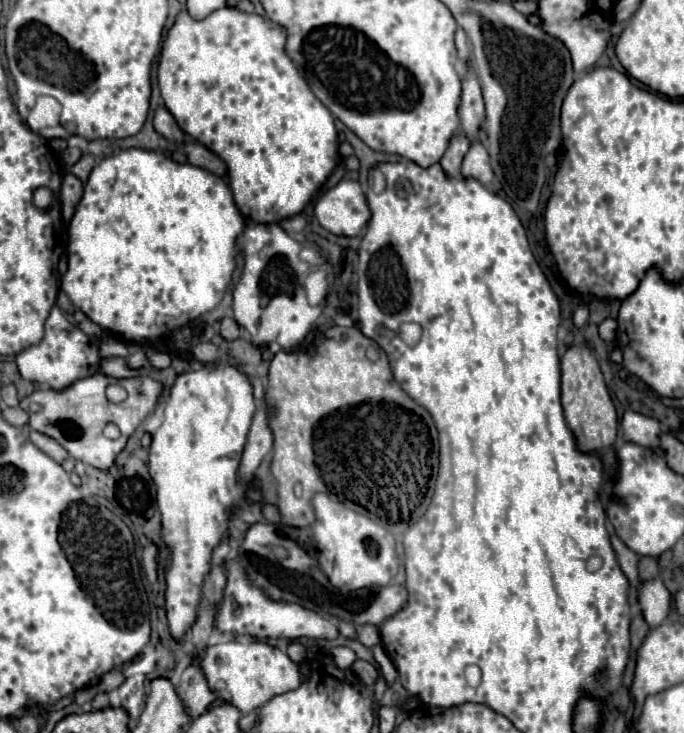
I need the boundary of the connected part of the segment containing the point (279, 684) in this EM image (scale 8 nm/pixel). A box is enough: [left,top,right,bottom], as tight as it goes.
[197,642,301,714]

